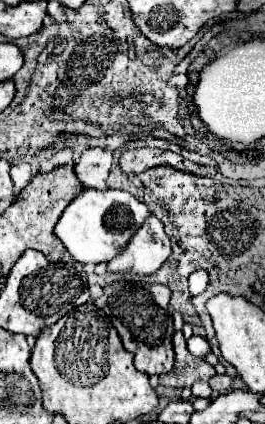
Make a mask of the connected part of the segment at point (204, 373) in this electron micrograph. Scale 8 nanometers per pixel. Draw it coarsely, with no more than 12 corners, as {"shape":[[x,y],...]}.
{"shape":[[181,331],[173,335],[175,365],[159,375],[165,387],[209,381],[215,369],[187,351]]}

